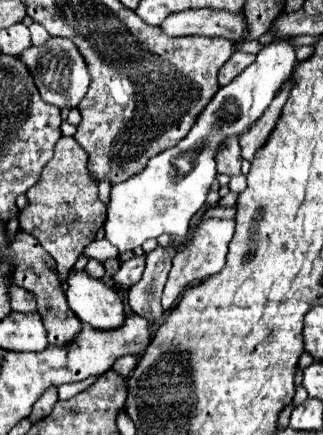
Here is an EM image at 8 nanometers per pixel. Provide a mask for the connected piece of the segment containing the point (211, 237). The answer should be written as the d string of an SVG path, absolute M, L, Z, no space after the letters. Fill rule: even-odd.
M205 218L199 222L193 238L183 244L183 248L179 248L173 256L173 268L169 272L169 280L165 284L163 290L163 308L171 310L179 296L189 288L189 286L197 286L203 280L207 280L209 276L215 276L223 266L225 266L225 254L227 254L227 244L233 238L233 230L235 230L235 220L225 220L225 218Z

